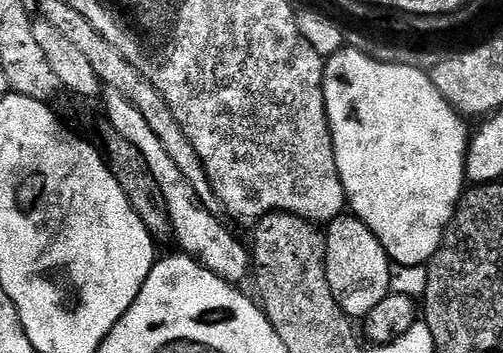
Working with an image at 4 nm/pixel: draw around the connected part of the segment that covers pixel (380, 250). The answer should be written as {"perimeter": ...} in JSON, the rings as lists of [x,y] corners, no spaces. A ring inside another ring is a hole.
{"perimeter":[[[352,213],[340,214],[330,221],[325,237],[327,282],[330,291],[350,319],[363,319],[391,292],[391,257],[377,236]]]}

